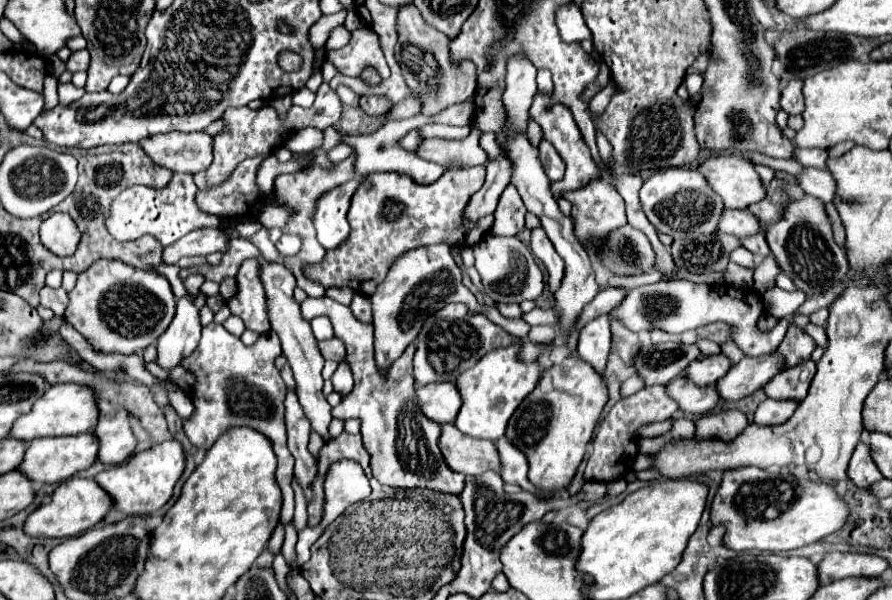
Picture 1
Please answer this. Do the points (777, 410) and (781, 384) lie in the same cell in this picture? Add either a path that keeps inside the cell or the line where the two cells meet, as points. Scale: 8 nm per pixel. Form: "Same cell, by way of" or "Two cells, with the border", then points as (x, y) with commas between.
Two cells, with the border (767, 398), (777, 400), (795, 399), (799, 402)

